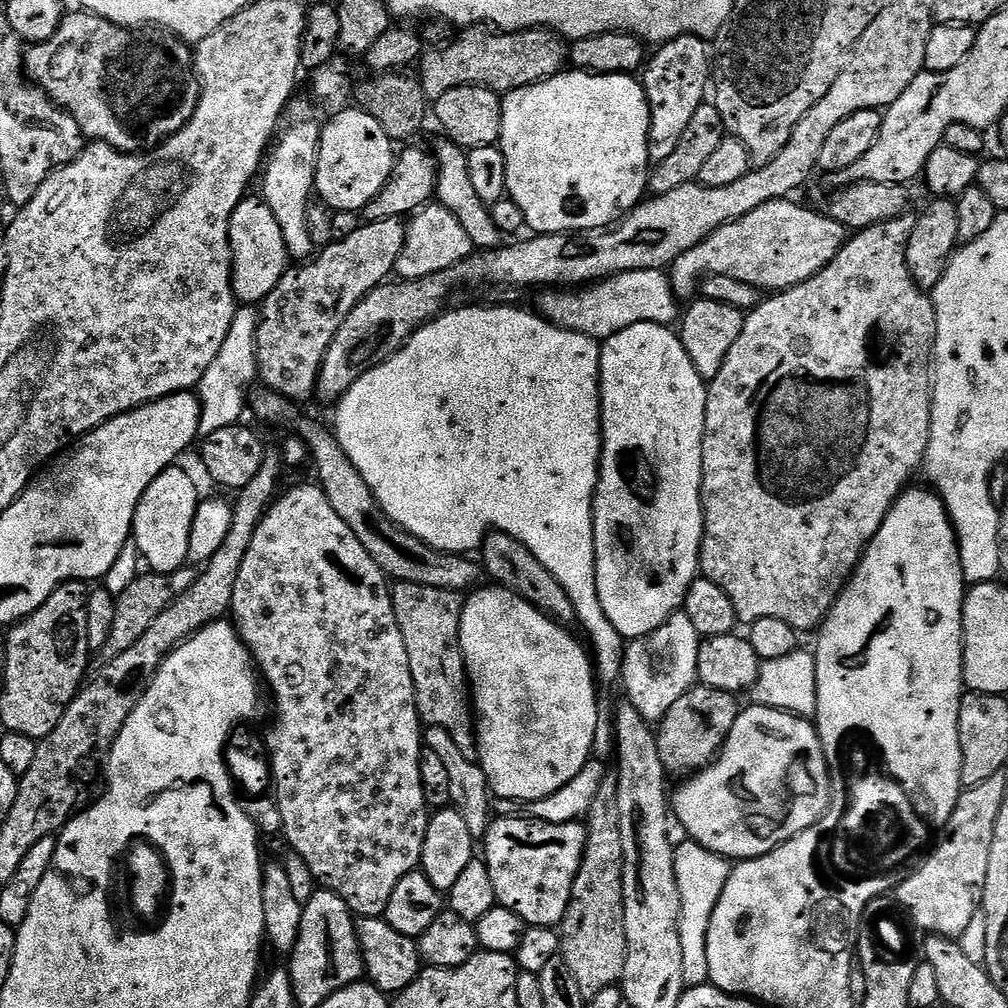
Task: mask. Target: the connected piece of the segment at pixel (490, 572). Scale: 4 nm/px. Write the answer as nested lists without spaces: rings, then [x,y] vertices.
[[[493,530],[484,537],[483,552],[482,568],[487,579],[488,576],[492,579],[489,581],[518,593],[526,602],[533,604],[539,612],[545,612],[557,624],[568,626],[576,620],[576,607],[574,602],[570,602],[564,587],[554,578],[554,574],[550,574],[550,570],[546,570],[546,566],[542,566],[542,562],[538,562],[538,558],[534,558],[534,554],[530,554],[527,546],[518,542],[518,538]]]

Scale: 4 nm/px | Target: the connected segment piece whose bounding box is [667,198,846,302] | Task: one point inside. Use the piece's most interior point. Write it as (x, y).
(781, 244)

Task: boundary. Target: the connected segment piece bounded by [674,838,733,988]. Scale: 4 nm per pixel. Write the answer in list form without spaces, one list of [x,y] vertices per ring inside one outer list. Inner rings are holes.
[[[687,838],[675,845],[675,874],[678,878],[678,894],[682,894],[682,914],[678,922],[678,938],[682,938],[682,978],[687,987],[709,983],[710,962],[706,958],[706,938],[710,930],[710,918],[726,882],[730,878],[733,865],[725,858],[706,850],[701,844]]]

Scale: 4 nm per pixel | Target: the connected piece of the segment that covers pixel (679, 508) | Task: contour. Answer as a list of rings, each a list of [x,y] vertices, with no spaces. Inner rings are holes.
[[[638,322],[638,326],[626,326],[626,330],[618,330],[611,338],[600,345],[600,436],[604,445],[600,451],[600,481],[596,484],[596,493],[592,503],[592,521],[594,522],[594,550],[596,551],[596,585],[598,586],[598,598],[602,602],[602,610],[606,610],[606,618],[614,622],[614,630],[624,636],[625,641],[639,640],[641,637],[651,635],[658,630],[664,622],[674,613],[681,611],[686,594],[690,586],[698,579],[700,572],[700,547],[704,537],[704,507],[702,506],[702,442],[704,441],[704,427],[706,426],[706,398],[708,390],[706,381],[694,370],[694,362],[690,362],[690,354],[682,346],[679,335],[671,327],[663,324],[651,324],[650,322]]]

